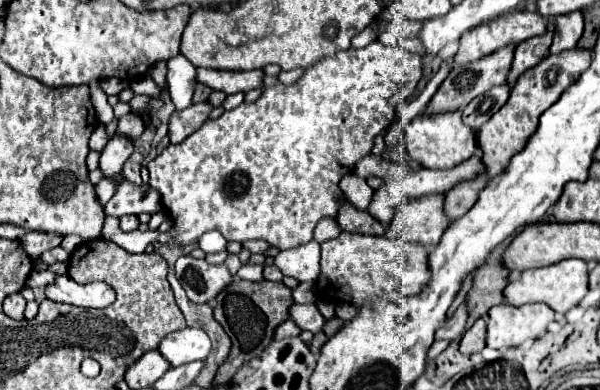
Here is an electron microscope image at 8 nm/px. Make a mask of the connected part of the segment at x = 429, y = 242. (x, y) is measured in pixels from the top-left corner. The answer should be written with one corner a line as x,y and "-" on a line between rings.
422,195
402,201
388,231
406,241
434,247
450,223
444,213
444,195

